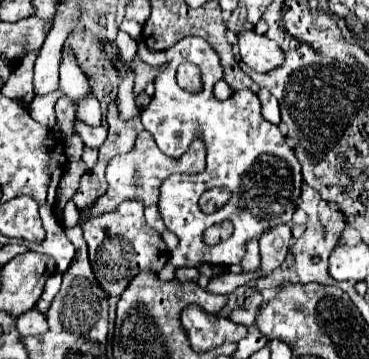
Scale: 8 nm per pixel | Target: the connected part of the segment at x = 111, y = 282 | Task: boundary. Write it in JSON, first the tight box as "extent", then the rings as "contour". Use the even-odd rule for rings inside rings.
{"extent":[84,201,170,295],"contour":[[[124,201],[116,211],[90,217],[84,223],[84,239],[88,241],[90,265],[100,283],[100,289],[106,295],[122,295],[128,283],[142,271],[160,271],[166,261],[170,259],[166,243],[162,241],[160,233],[148,227],[144,219],[144,205],[140,201]]]}

